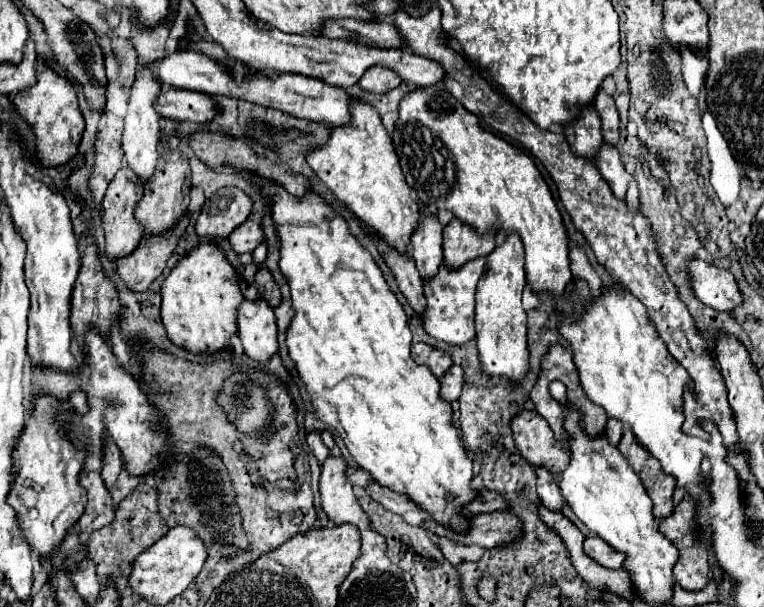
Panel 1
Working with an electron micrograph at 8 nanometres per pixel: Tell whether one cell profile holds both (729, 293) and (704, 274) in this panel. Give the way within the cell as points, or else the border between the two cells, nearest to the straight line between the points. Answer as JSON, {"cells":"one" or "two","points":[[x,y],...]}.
{"cells":"one","points":[[729,291]]}

